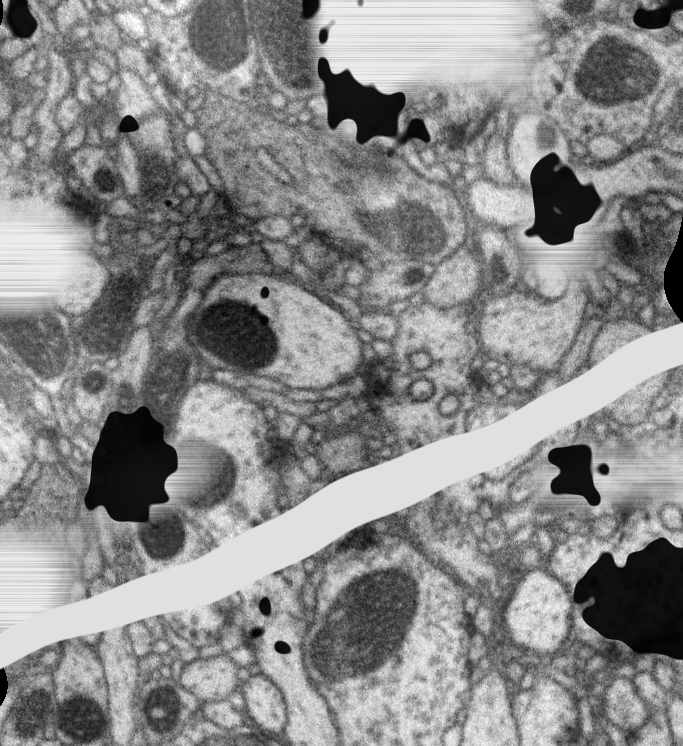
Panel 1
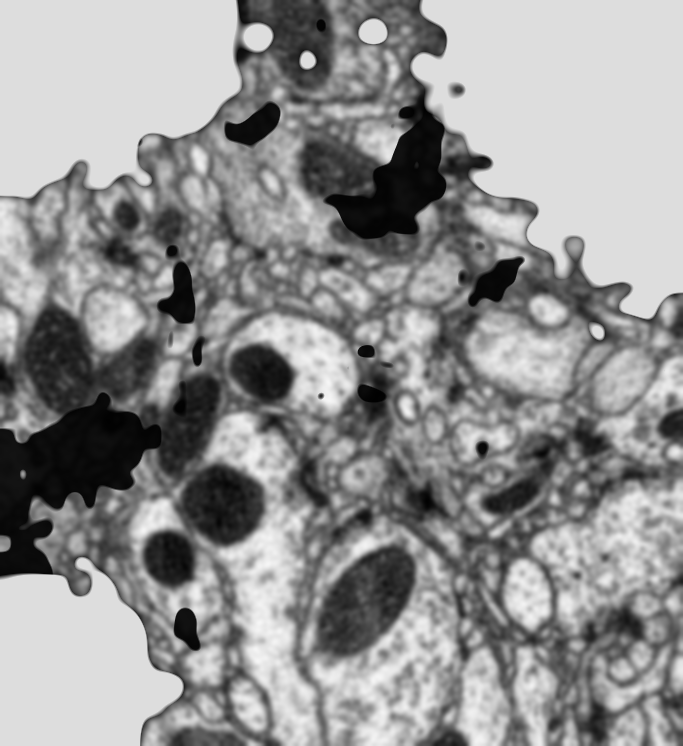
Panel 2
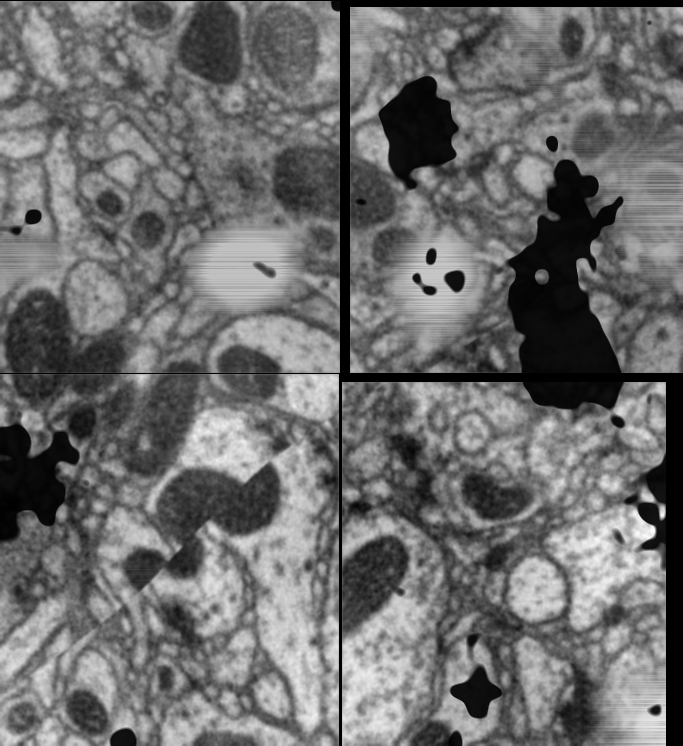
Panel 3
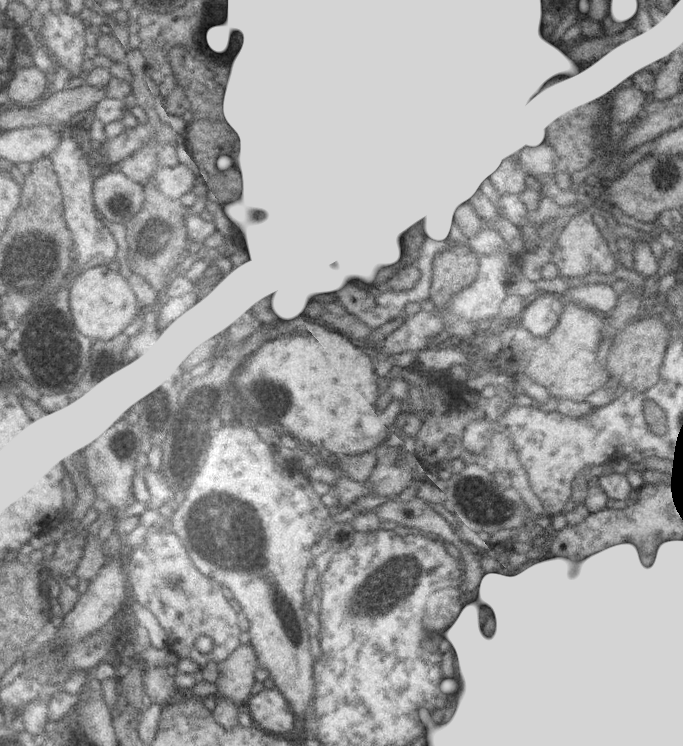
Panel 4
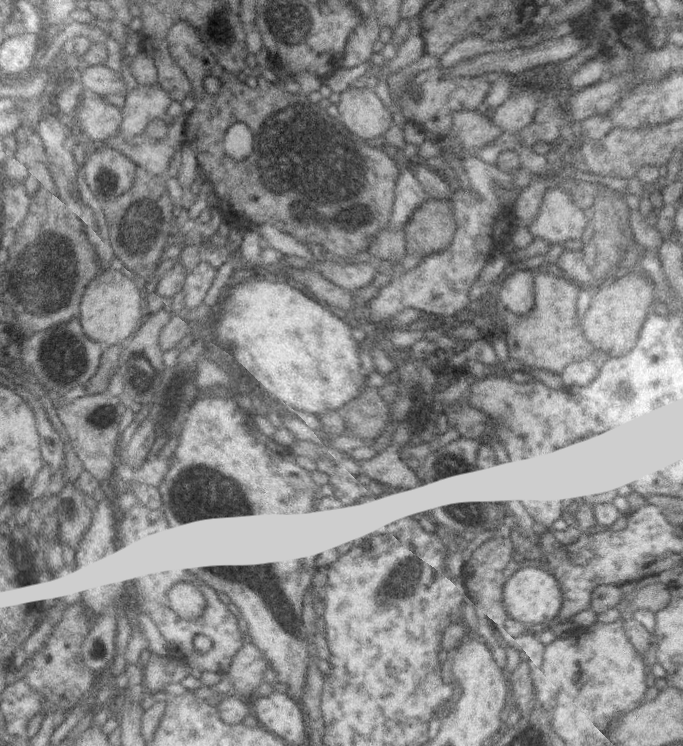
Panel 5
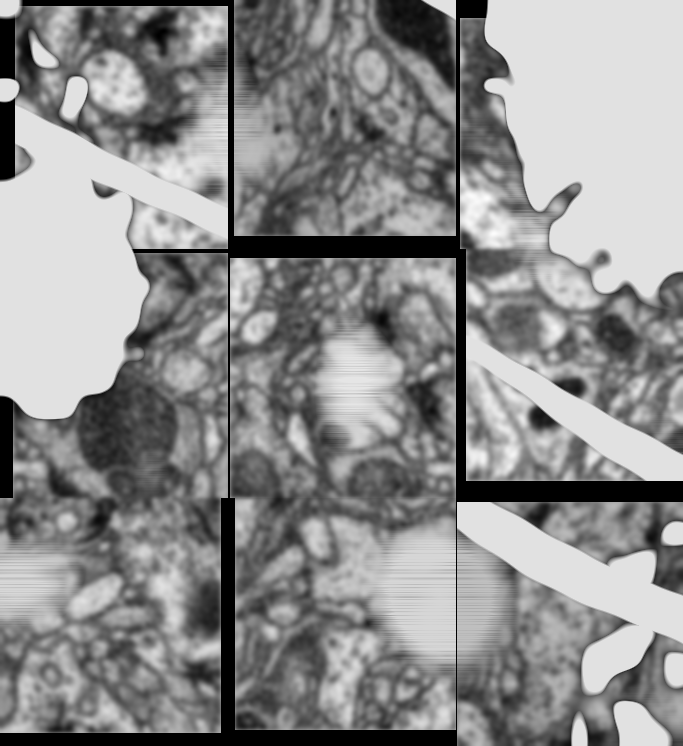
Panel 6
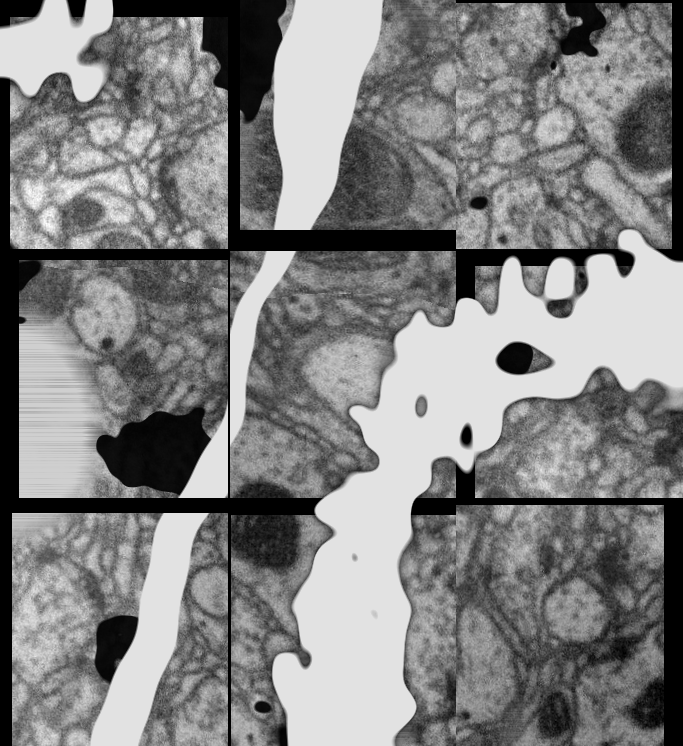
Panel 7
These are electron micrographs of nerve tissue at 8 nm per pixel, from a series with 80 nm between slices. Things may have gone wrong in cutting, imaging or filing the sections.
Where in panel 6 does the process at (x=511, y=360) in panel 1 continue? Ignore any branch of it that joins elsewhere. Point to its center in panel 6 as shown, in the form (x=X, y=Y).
(x=361, y=571)

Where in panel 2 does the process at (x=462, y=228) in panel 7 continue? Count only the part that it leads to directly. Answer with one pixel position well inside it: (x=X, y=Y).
(x=437, y=278)

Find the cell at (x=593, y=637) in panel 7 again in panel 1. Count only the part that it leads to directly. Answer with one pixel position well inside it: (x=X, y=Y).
(x=537, y=612)

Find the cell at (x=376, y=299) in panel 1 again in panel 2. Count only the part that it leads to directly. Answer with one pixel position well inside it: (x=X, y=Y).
(x=383, y=282)

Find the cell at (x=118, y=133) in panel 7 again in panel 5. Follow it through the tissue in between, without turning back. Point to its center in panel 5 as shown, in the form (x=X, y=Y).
(x=100, y=80)

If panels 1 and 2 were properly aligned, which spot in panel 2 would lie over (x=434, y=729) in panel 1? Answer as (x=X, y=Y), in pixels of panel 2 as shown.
(x=437, y=704)

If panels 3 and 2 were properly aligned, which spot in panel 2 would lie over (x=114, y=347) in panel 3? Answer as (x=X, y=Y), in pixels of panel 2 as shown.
(x=135, y=361)

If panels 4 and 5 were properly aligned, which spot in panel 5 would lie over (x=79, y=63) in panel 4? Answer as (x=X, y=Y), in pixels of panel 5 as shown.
(x=68, y=30)

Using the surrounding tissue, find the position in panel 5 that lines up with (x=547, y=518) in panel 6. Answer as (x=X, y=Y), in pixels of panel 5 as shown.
(x=327, y=572)

